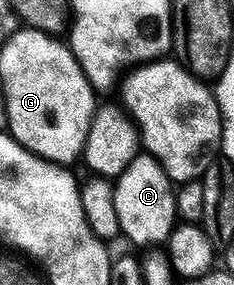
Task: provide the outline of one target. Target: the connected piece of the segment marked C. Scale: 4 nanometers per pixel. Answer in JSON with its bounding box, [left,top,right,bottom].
[113,153,177,245]

